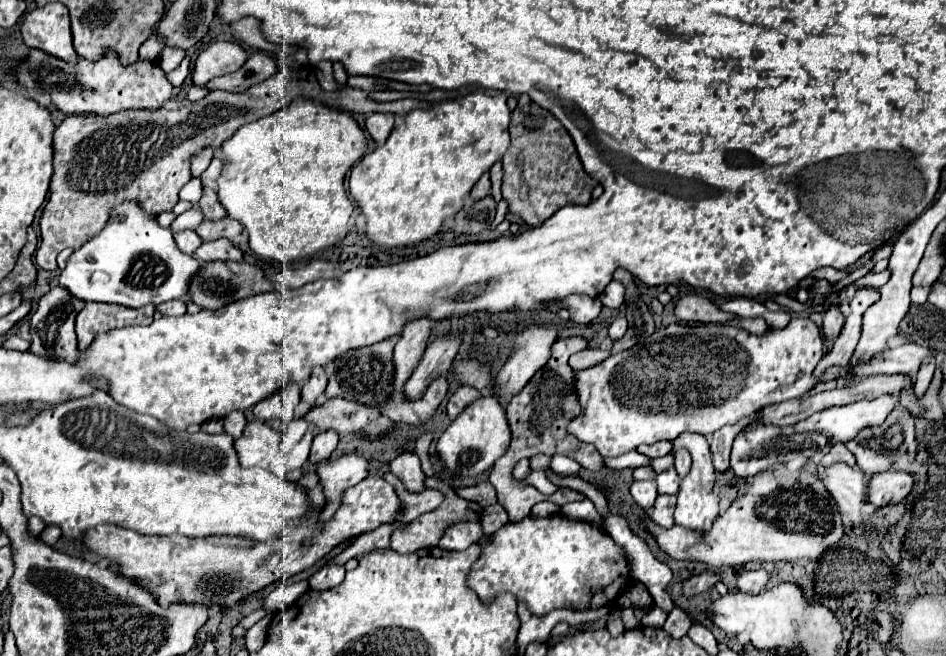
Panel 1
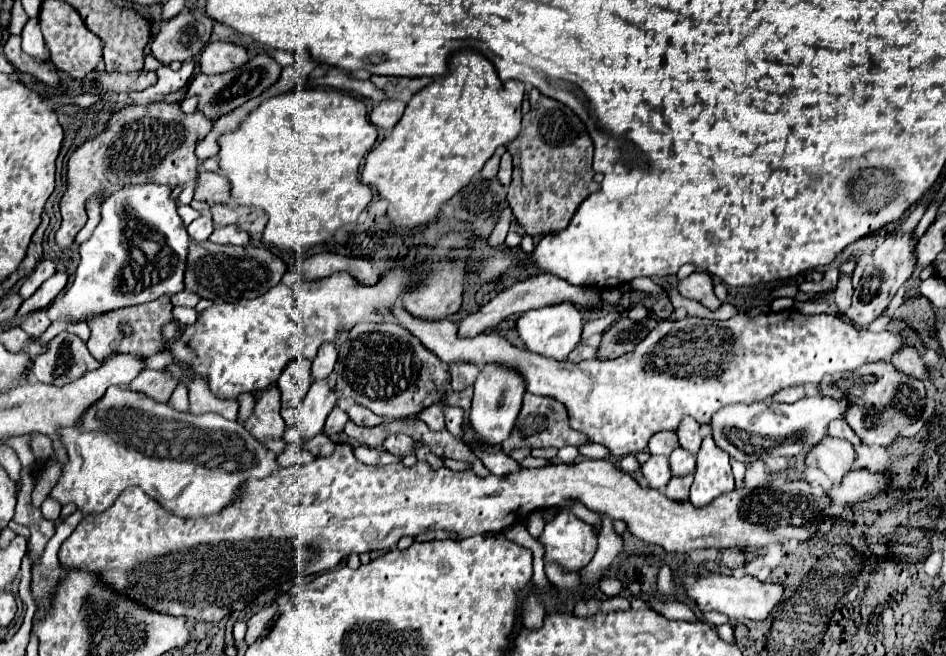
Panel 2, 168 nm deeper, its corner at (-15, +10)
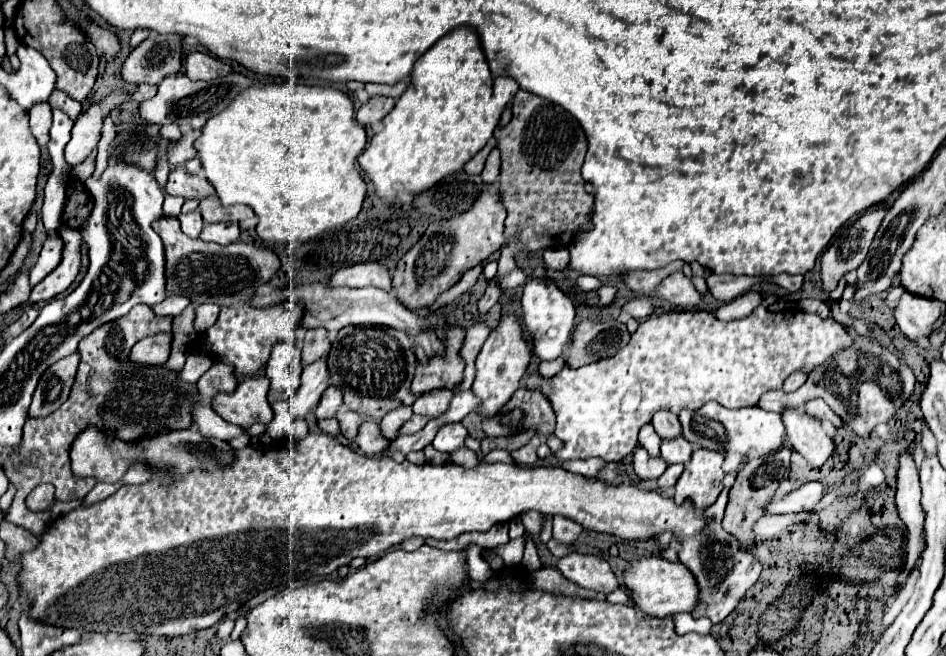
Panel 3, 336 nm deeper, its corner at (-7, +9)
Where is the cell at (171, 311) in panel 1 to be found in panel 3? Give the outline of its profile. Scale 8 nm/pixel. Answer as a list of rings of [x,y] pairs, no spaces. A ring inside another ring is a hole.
[[[170,295],[170,297],[166,297],[162,303],[154,305],[152,309],[154,309],[156,315],[176,317],[176,315],[180,315],[188,305],[190,305],[190,301],[188,301],[186,297],[182,297],[182,295]]]

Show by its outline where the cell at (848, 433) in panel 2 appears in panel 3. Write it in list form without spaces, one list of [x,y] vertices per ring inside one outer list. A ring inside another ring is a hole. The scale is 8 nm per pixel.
[[[812,399],[812,401],[808,401],[808,403],[804,405],[804,409],[806,409],[808,415],[812,415],[812,417],[816,417],[816,419],[828,419],[834,427],[840,427],[840,425],[842,425],[840,417],[838,417],[822,399]]]

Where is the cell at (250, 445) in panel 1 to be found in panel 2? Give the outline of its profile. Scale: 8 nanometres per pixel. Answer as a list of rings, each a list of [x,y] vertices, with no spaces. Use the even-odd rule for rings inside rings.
[[[276,386],[262,392],[262,396],[256,400],[254,416],[250,416],[244,426],[260,442],[280,440],[284,436],[288,426],[280,416],[280,392]]]

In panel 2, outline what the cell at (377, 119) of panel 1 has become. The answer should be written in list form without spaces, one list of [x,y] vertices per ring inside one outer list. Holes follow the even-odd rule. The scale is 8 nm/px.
[[[396,98],[382,100],[372,108],[370,120],[382,130],[392,130],[396,126],[398,118],[404,114],[404,108],[406,108],[406,104],[402,100],[396,100]]]

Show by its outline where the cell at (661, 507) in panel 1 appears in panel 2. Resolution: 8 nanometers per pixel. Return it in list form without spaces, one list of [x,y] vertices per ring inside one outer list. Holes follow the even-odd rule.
[[[688,474],[688,476],[674,476],[668,486],[666,486],[666,496],[668,498],[676,498],[676,502],[686,502],[688,500],[688,490],[692,486],[692,480],[694,476]]]

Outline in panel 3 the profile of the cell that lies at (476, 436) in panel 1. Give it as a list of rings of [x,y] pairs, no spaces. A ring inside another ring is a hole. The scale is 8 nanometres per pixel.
[[[506,315],[498,327],[488,335],[486,343],[482,345],[478,359],[476,359],[476,381],[472,385],[474,395],[482,399],[480,405],[480,417],[492,417],[496,411],[512,397],[512,393],[520,385],[520,377],[526,373],[528,363],[532,357],[532,349],[522,335],[522,327],[514,315]]]

